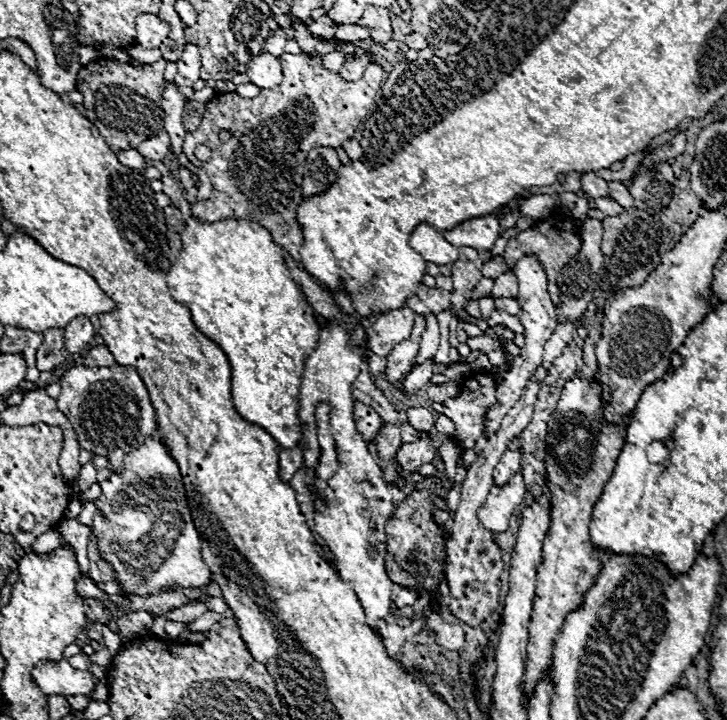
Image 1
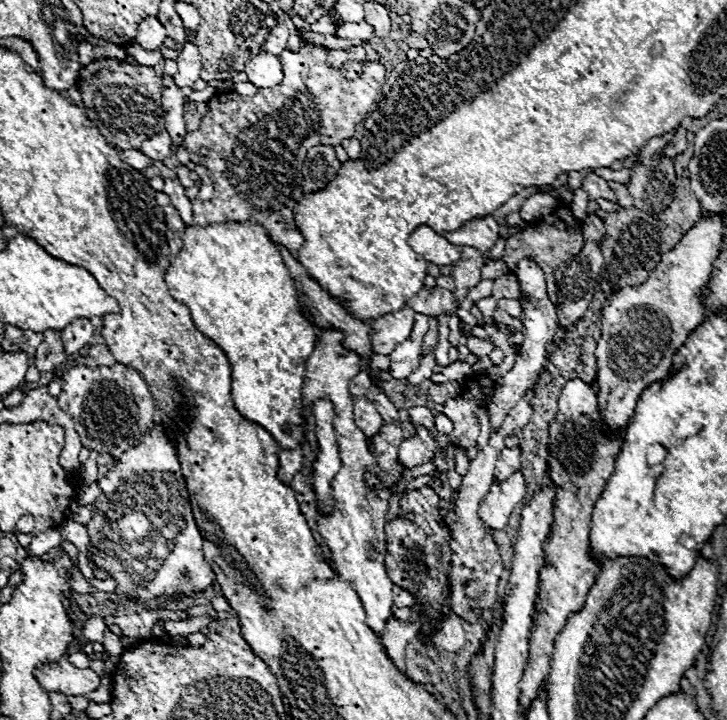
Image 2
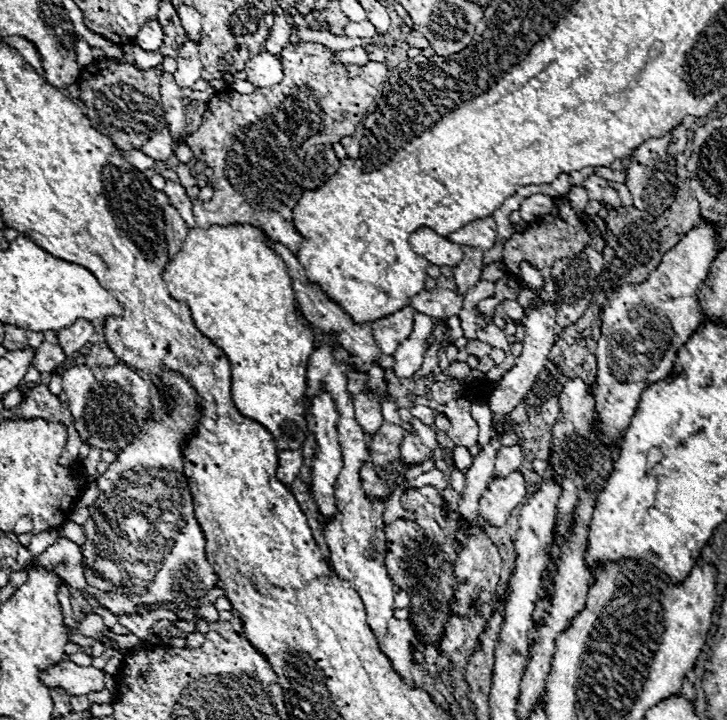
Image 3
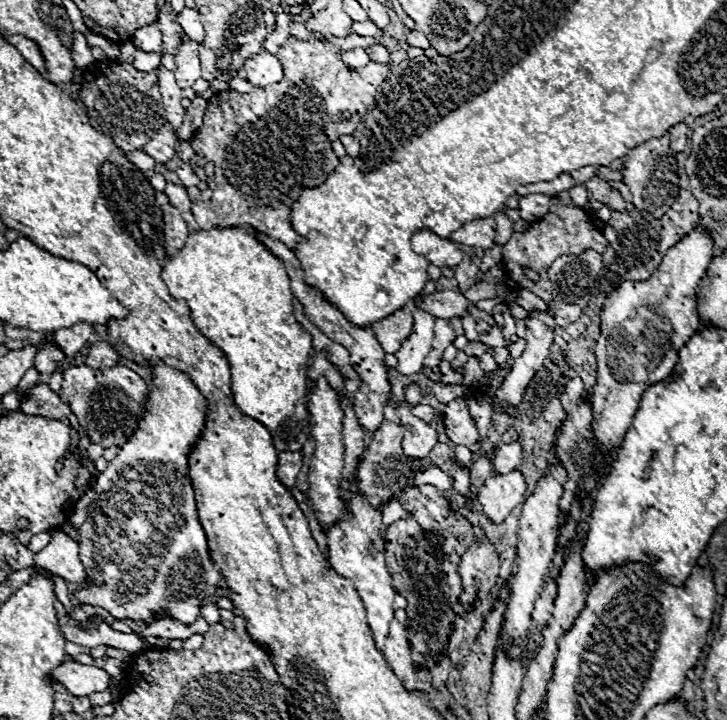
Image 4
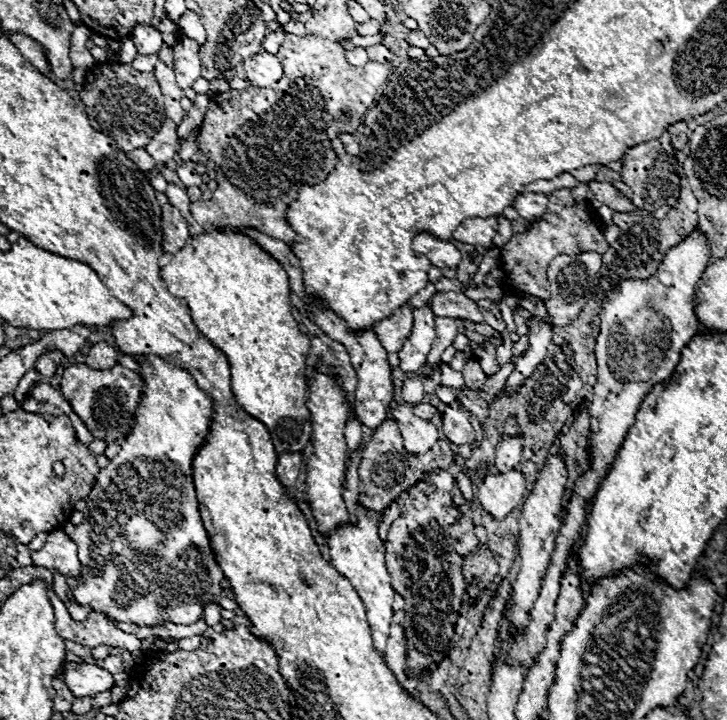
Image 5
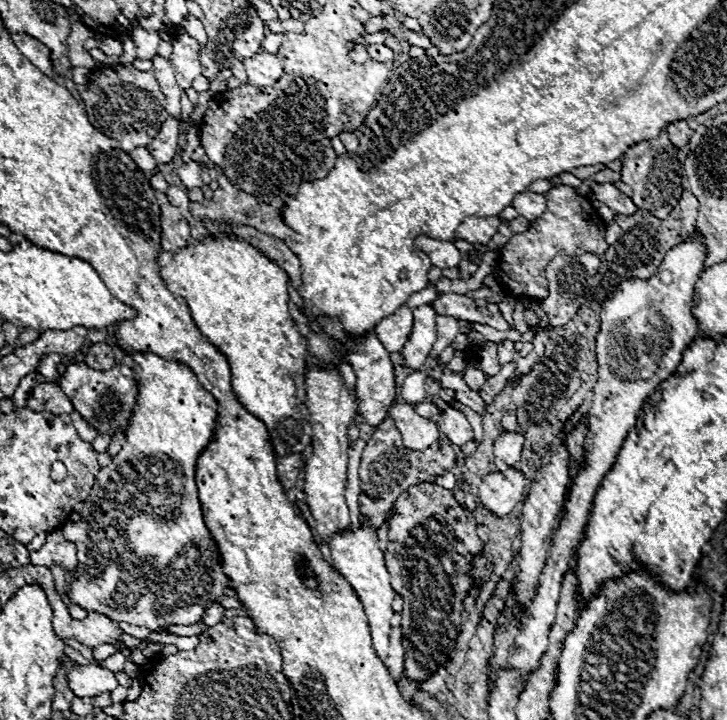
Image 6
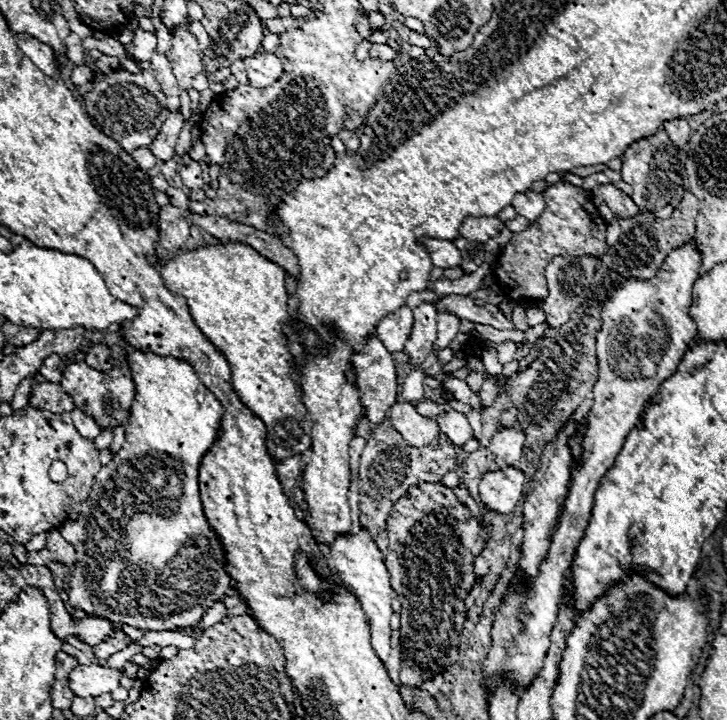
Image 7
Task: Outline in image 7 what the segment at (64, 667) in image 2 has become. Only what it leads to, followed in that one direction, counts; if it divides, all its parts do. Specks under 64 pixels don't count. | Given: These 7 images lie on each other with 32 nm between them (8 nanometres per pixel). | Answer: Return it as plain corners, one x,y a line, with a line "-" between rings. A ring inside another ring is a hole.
78,664
70,672
70,688
76,696
86,698
86,696
100,696
100,694
110,694
116,688
120,688
120,676
124,670
100,666
100,664

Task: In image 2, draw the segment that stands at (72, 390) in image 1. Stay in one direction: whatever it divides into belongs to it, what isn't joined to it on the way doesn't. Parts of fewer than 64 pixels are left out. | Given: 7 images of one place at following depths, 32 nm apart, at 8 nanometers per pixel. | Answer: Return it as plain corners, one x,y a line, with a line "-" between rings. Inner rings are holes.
74,366
62,374
60,406
72,416
82,444
90,450
110,452
114,460
122,456
154,422
156,408
144,378
130,366

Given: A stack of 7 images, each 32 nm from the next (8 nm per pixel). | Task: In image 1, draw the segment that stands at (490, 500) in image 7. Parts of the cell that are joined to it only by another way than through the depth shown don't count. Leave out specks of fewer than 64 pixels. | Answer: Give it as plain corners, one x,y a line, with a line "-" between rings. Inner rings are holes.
514,474
506,486
492,486
484,504
478,508
478,520
490,532
504,532
518,504
524,502
526,484
522,474

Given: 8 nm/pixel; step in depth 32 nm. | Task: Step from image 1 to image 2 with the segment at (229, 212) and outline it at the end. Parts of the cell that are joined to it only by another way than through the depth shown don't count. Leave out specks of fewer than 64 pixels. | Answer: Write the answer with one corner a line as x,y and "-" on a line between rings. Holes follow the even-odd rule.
302,44
298,52
284,50
278,57
282,60
282,68
284,68
286,90
260,90
254,96
240,96
234,90
230,90
230,92
216,92
212,96
200,128
196,132
186,134
182,142
190,150
192,162
204,164
212,172
212,184
216,190
210,202
192,204
194,222
198,226
208,226
214,222
220,222
220,224
252,222
266,228
268,234
272,236
272,242
286,246
290,254
298,258
298,248
302,246
304,238
296,228
292,208
296,208
296,204
302,200
302,188
298,188
302,184
298,160
304,156
300,152
306,152
310,146
316,146
316,144
336,146
344,138
350,138
354,134
356,124
364,122
368,118
368,112
374,112
376,108
374,98
387,77
386,69
380,62
367,62
358,80
348,80
342,74
342,68
328,66
328,60
326,60
328,52
330,50
316,44
310,44
310,46
-
202,146
208,150
208,156
204,158
196,154
196,150

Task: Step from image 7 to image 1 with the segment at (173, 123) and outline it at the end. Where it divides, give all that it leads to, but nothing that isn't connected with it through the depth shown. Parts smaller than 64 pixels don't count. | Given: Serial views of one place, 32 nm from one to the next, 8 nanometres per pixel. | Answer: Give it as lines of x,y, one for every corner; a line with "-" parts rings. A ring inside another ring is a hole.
162,130
158,136
150,138
150,140
144,140
140,146
138,146
138,152
148,158
148,160
166,160
172,150
170,150
170,138
168,134

